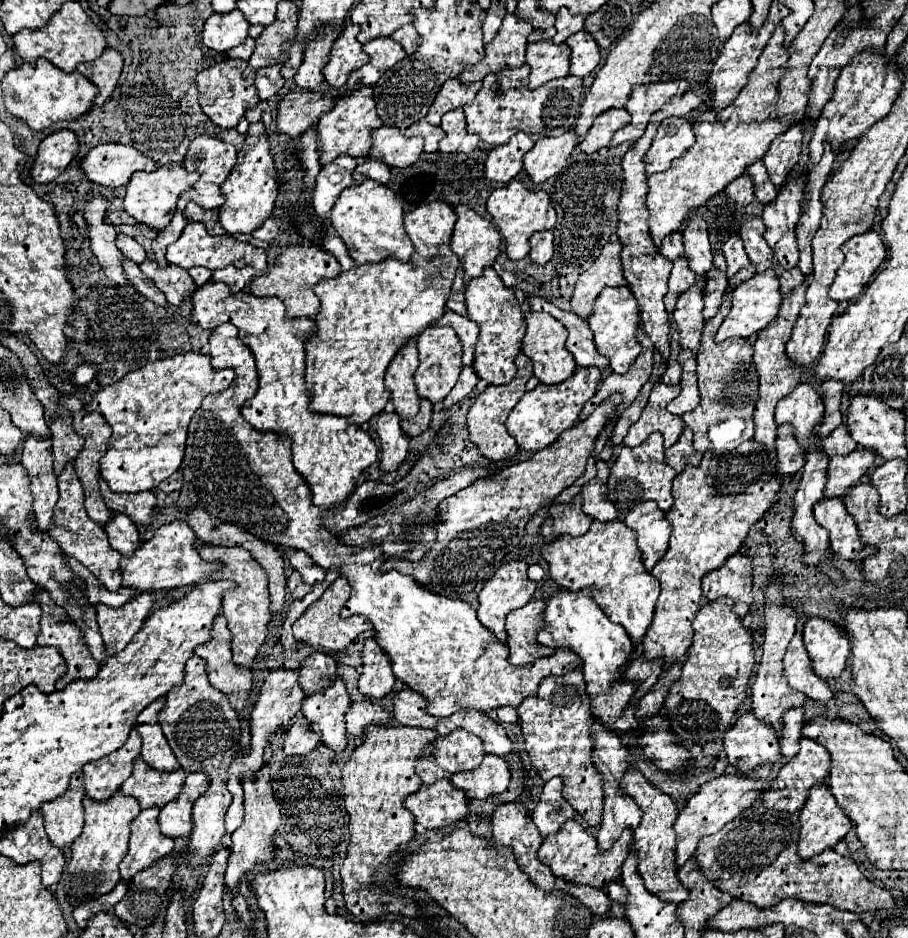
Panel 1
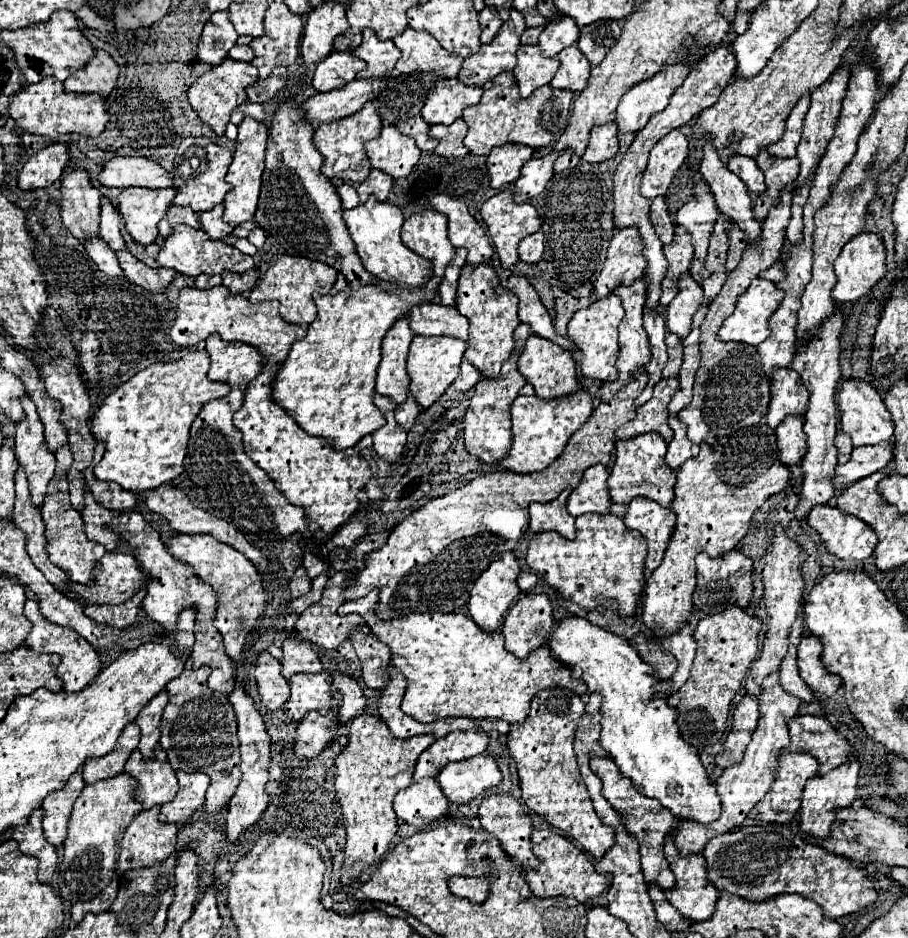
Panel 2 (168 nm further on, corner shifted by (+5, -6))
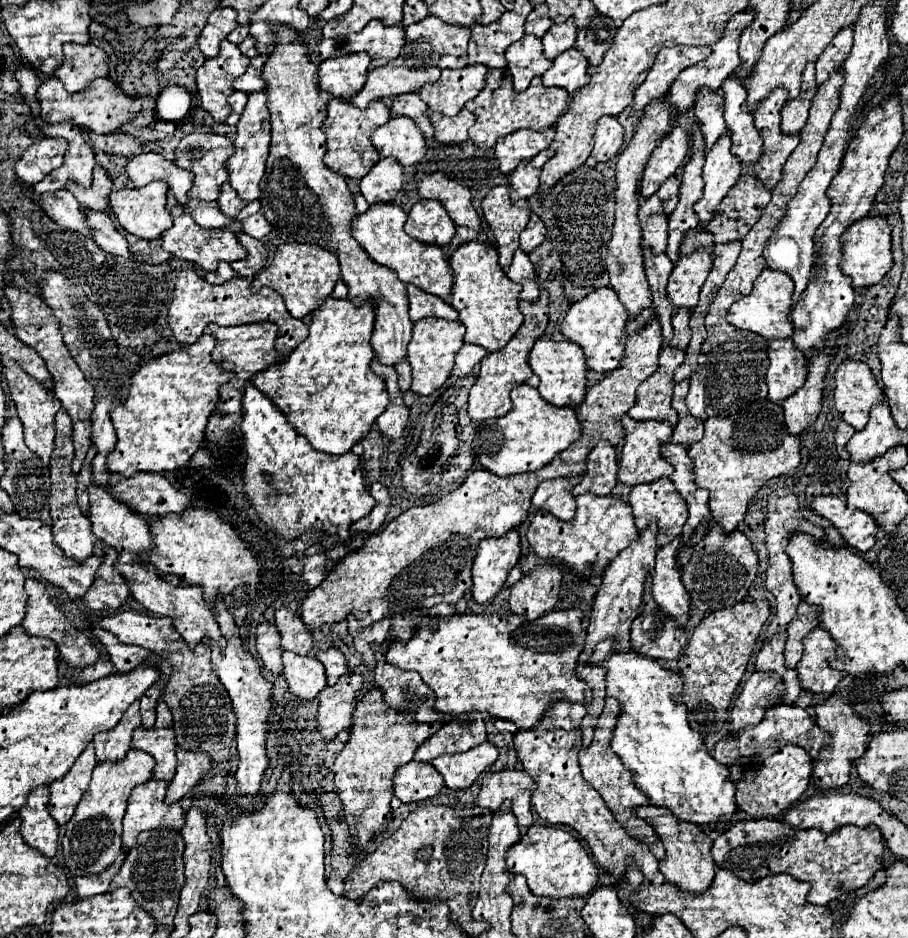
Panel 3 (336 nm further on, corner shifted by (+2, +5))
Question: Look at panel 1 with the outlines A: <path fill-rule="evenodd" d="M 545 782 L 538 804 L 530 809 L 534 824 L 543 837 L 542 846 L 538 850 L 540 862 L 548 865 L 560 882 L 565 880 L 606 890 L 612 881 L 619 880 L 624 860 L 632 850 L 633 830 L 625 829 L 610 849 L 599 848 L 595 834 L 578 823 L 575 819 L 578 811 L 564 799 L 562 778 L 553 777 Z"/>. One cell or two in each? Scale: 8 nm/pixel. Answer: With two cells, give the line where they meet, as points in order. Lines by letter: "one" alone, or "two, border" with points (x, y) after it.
A: two, border (574, 819), (569, 819), (555, 833), (543, 838)

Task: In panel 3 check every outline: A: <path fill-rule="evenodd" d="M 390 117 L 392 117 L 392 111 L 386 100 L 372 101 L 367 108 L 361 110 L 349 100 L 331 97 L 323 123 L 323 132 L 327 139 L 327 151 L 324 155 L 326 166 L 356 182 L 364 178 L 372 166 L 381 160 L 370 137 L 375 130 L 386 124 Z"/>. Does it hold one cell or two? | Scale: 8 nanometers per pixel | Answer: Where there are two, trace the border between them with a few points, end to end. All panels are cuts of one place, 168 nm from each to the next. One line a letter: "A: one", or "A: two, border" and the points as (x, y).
A: one

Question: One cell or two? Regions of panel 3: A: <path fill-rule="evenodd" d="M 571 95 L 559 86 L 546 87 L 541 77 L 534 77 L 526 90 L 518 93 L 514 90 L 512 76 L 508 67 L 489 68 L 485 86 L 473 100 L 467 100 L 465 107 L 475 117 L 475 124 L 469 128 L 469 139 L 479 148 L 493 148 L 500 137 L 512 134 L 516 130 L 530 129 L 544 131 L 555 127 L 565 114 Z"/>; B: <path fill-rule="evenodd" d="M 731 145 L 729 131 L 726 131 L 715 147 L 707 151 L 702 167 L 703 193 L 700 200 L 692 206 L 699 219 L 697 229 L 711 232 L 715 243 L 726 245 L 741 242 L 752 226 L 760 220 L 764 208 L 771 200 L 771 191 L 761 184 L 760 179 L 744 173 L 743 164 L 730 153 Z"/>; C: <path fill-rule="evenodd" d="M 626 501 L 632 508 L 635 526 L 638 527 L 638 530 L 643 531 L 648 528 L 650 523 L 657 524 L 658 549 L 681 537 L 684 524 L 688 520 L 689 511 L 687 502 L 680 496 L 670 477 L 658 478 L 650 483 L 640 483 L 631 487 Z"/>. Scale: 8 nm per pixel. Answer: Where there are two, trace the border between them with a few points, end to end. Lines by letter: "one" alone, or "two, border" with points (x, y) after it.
A: one
B: two, border (743, 172), (721, 199), (715, 208), (715, 213), (711, 220), (704, 224), (699, 223)
C: one

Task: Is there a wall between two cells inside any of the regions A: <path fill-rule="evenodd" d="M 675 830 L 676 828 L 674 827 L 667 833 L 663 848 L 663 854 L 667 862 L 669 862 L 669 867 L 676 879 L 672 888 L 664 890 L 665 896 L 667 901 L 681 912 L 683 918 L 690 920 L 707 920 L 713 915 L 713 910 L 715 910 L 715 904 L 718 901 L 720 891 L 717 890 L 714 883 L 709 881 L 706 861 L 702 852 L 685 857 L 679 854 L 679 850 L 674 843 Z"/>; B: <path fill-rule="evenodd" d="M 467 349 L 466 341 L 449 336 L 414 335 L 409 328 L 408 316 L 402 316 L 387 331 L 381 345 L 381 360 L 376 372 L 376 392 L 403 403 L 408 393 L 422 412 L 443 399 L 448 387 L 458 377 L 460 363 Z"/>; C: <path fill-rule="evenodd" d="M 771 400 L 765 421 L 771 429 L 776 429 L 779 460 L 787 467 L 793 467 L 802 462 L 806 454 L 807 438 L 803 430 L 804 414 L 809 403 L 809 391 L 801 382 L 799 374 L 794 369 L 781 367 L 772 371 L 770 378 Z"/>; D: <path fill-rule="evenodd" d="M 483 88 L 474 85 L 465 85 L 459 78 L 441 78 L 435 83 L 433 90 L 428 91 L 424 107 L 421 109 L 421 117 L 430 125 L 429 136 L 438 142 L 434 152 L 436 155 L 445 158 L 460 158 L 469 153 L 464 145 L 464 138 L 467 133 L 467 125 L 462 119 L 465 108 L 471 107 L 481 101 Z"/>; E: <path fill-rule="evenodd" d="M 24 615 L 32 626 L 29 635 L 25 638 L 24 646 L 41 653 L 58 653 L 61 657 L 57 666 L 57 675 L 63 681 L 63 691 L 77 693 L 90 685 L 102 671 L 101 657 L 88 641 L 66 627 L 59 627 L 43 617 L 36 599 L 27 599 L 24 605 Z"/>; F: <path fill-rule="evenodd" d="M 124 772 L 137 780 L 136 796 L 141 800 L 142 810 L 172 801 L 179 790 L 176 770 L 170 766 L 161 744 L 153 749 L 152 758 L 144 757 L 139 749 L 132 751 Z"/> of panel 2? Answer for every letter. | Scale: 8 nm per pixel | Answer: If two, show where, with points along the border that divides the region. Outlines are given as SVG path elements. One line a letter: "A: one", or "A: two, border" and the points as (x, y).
A: one
B: two, border (414, 335), (410, 340), (405, 360), (405, 369), (409, 379), (409, 392)
C: two, border (803, 416), (790, 414), (776, 428)
D: two, border (461, 118), (456, 118), (449, 124), (435, 123), (430, 126)
E: one
F: one

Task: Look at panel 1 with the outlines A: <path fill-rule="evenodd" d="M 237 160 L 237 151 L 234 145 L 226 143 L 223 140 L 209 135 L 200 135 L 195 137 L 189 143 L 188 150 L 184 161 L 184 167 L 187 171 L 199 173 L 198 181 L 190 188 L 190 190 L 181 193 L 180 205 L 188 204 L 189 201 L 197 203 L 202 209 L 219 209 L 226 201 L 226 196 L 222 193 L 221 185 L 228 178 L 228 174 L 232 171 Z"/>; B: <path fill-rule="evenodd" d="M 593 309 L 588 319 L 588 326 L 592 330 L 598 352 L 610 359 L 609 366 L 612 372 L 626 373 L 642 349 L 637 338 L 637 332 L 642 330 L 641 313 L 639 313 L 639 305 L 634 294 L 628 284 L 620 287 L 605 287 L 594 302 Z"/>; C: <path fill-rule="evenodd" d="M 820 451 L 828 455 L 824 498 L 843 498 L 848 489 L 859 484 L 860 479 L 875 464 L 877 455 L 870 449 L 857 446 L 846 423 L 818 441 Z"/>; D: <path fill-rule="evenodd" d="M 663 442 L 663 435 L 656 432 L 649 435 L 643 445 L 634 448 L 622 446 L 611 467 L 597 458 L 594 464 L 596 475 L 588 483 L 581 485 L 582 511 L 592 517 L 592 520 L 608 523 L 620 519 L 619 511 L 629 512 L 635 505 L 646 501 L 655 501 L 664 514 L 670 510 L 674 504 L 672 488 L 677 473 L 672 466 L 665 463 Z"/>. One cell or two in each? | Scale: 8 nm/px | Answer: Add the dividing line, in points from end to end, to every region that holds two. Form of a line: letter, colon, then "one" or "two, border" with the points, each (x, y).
A: one
B: one
C: two, border (857, 448), (847, 454), (836, 454), (829, 458)
D: two, border (610, 467), (606, 482), (607, 497), (619, 510)

